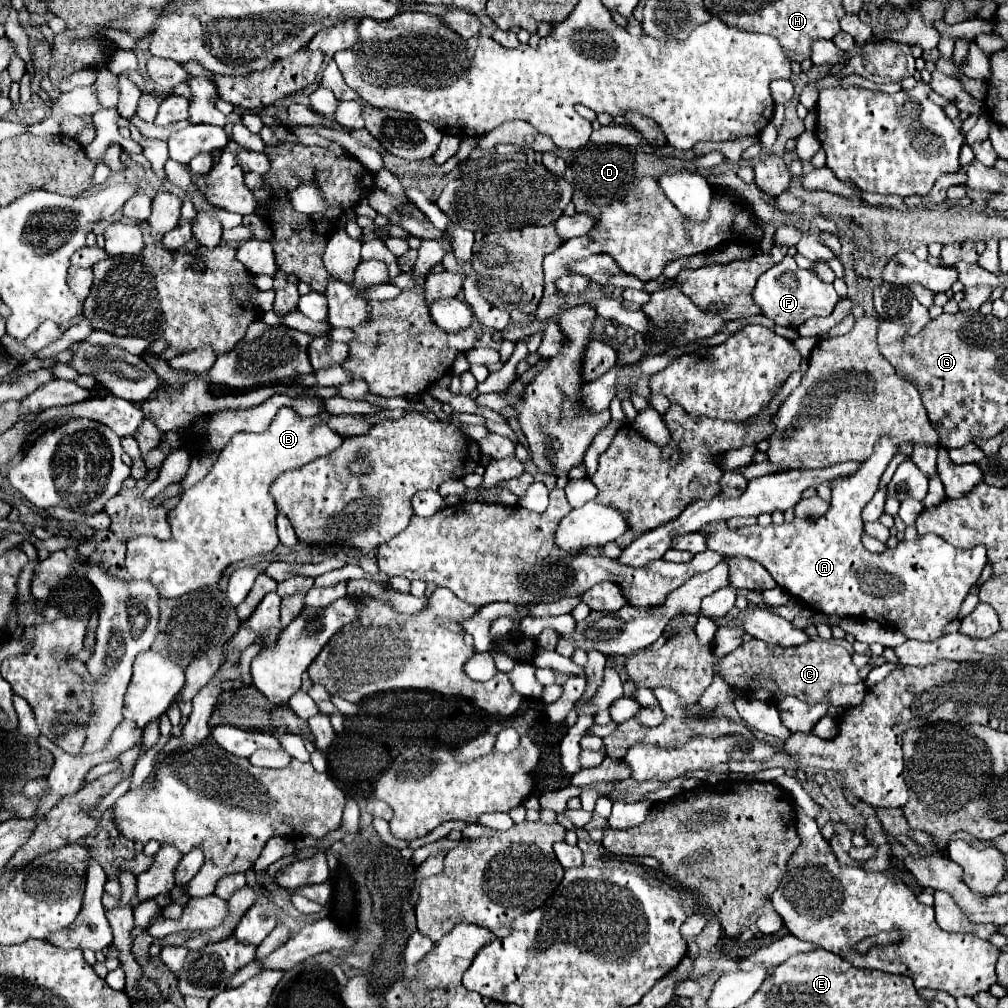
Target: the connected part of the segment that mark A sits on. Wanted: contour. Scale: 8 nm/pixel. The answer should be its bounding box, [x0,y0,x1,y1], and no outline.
[706,436,988,640]

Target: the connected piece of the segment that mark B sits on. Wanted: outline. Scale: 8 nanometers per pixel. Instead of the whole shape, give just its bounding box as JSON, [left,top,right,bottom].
[126,408,342,598]

